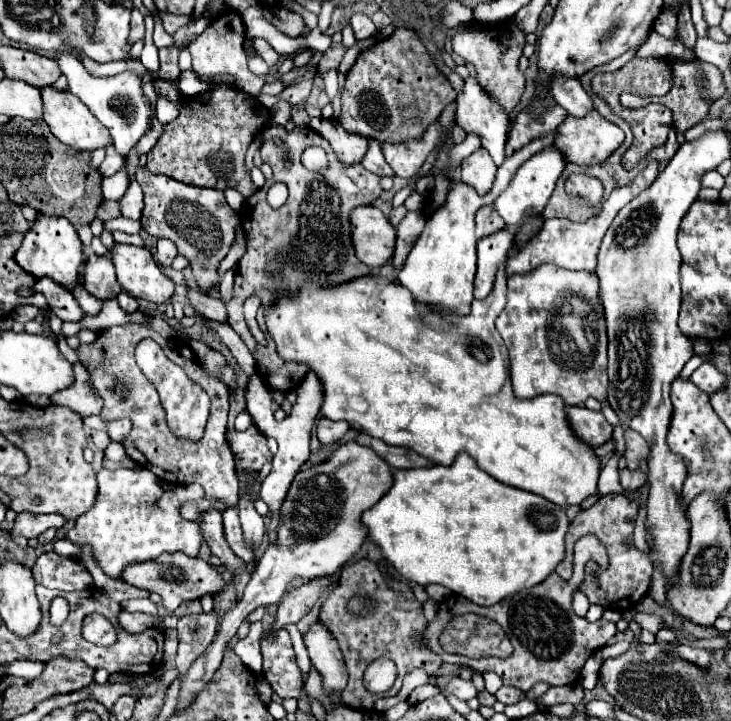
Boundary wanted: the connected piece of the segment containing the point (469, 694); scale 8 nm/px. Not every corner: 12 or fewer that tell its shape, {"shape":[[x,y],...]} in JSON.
{"shape":[[451,677],[445,693],[469,701],[477,695],[475,685],[461,677]]}

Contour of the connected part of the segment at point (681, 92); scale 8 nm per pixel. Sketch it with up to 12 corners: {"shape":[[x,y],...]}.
{"shape":[[703,63],[671,65],[673,87],[663,97],[623,97],[625,107],[663,103],[673,111],[675,133],[703,121],[703,103],[695,75]]}

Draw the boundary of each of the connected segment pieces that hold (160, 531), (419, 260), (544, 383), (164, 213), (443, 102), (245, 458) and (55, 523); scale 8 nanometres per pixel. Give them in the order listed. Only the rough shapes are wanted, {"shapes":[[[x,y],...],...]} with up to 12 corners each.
{"shapes":[[[97,471],[67,539],[109,577],[163,551],[197,557],[203,487],[163,491],[151,471]],[[449,179],[399,281],[423,307],[467,313],[475,213],[487,205]],[[595,273],[511,275],[495,325],[517,397],[607,401]],[[139,165],[143,229],[215,285],[239,219],[221,189]],[[415,31],[361,51],[339,123],[419,137],[455,97]],[[255,427],[231,433],[229,445],[245,473],[273,459]],[[19,513],[9,533],[37,537],[49,527],[61,527],[61,515]]]}

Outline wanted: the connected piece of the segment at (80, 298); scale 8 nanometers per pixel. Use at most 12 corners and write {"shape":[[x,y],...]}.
{"shape":[[83,285],[71,289],[75,301],[87,315],[101,311],[101,301],[87,295]]}

